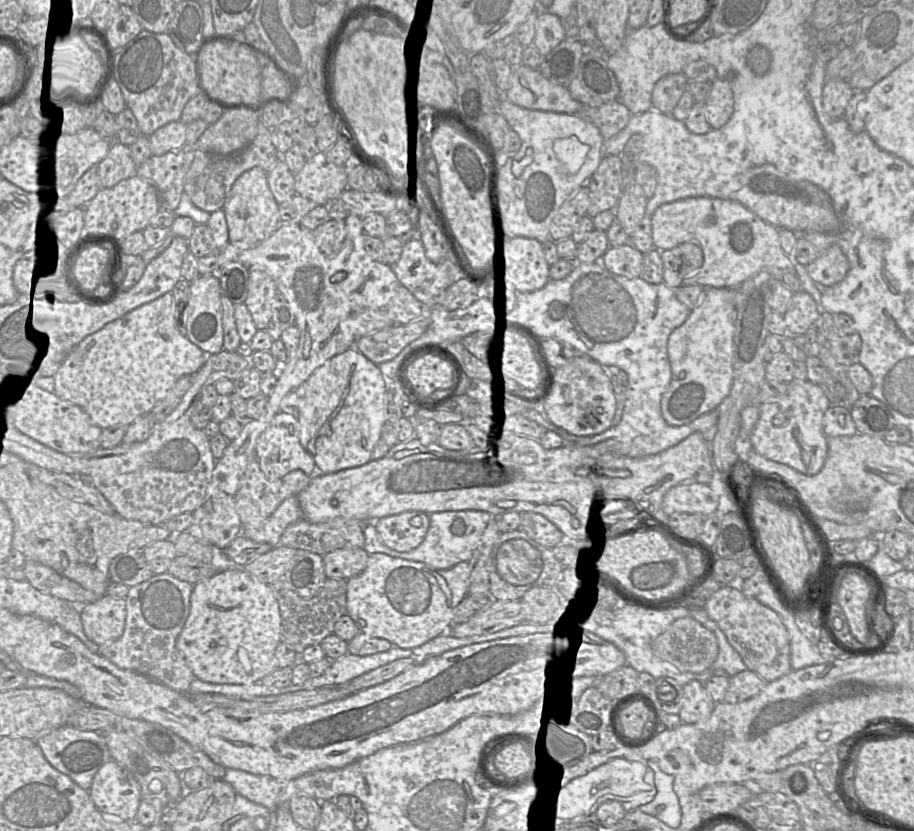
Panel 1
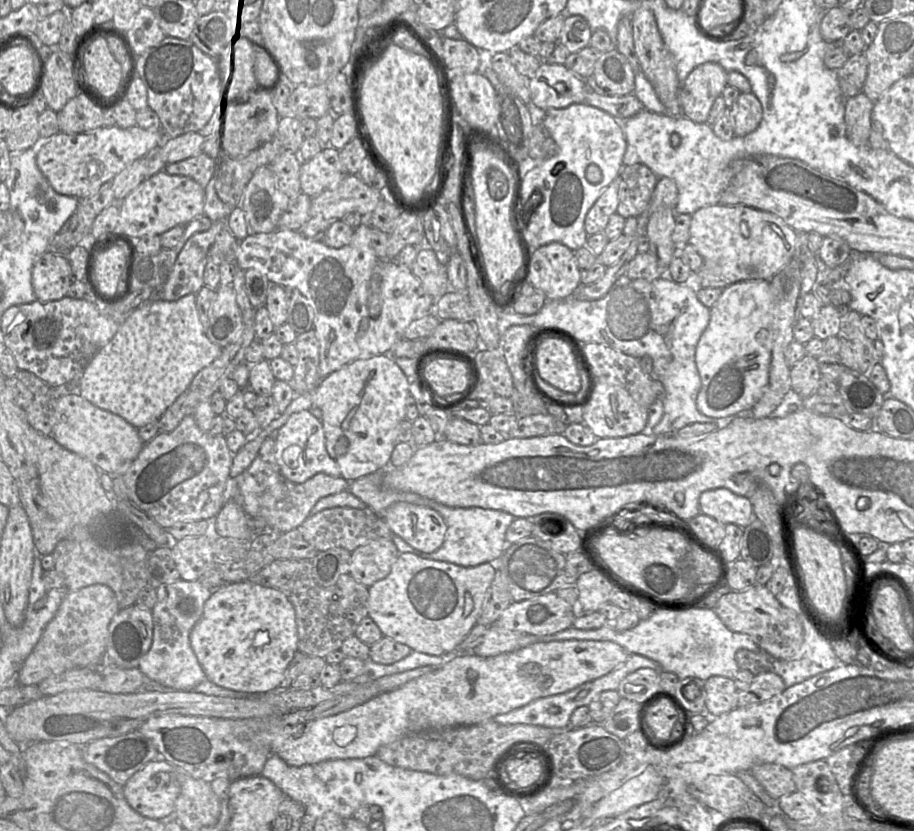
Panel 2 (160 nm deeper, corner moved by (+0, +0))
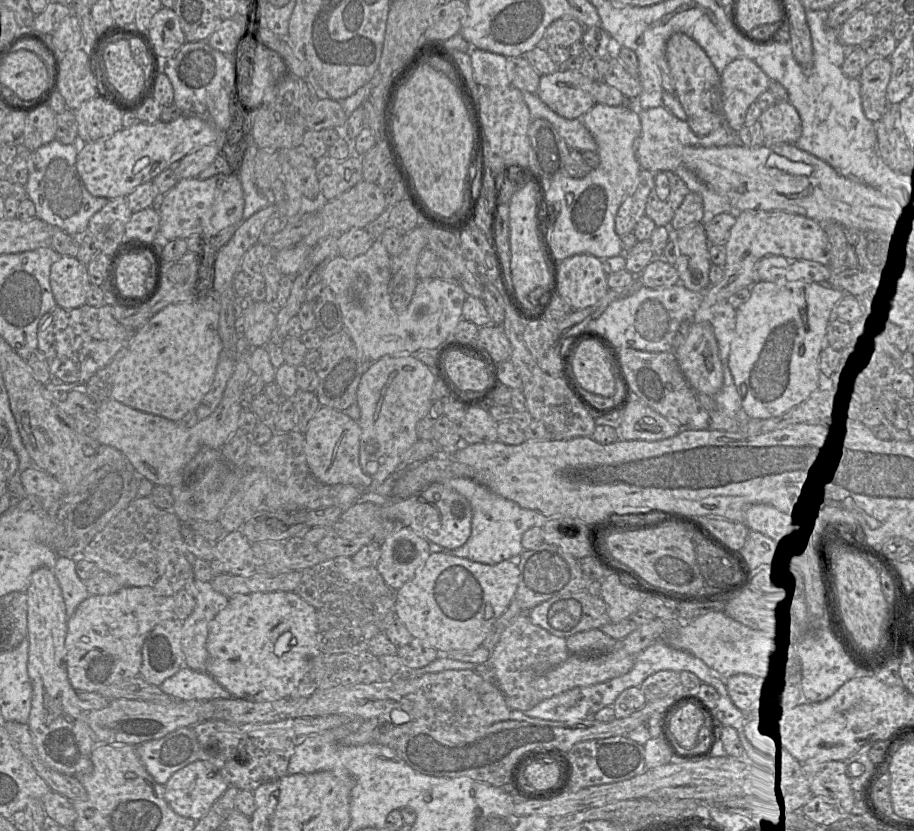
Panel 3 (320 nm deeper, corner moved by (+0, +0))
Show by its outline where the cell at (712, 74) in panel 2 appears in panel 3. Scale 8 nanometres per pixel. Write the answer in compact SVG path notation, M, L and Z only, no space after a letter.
M747 58L733 60L720 72L721 112L732 132L745 126L748 108L768 90L770 82L765 72Z

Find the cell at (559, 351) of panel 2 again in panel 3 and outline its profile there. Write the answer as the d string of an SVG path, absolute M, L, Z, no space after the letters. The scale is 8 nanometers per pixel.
M583 341L574 354L567 358L567 369L581 388L591 394L618 400L624 395L625 384L613 354L595 341Z

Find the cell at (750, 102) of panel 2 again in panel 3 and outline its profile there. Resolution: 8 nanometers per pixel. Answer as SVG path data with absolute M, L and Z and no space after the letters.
M777 101L759 117L764 146L796 143L802 133L799 113L789 101Z

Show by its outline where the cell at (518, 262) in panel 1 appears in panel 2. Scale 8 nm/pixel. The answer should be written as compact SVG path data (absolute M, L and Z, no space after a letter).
M553 242L531 251L527 281L541 290L548 301L563 301L569 299L581 284L581 269L572 250Z

